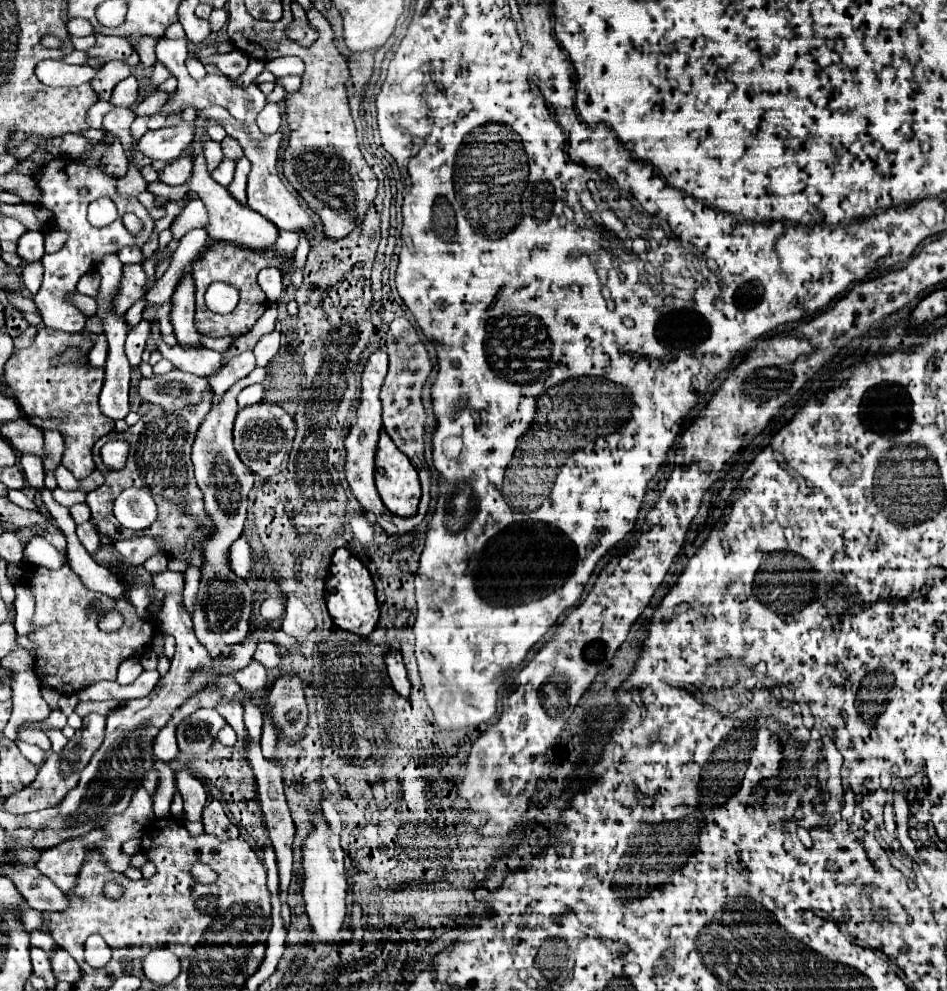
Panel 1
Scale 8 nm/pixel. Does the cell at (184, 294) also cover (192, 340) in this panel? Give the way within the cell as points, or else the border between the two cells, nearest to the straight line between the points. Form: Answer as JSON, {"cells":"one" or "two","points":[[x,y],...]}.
{"cells":"one","points":[[182,325]]}

